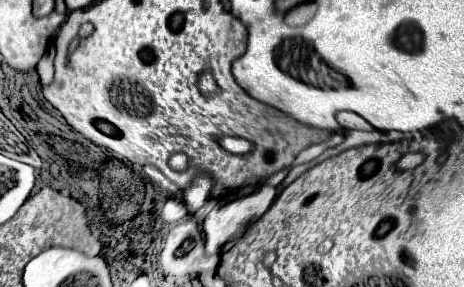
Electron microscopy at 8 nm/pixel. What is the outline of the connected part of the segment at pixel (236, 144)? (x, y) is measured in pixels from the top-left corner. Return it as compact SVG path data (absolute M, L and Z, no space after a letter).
M220 137L218 145L222 145L226 151L234 153L234 155L246 155L250 151L254 151L254 145L246 139L230 139L230 137Z

